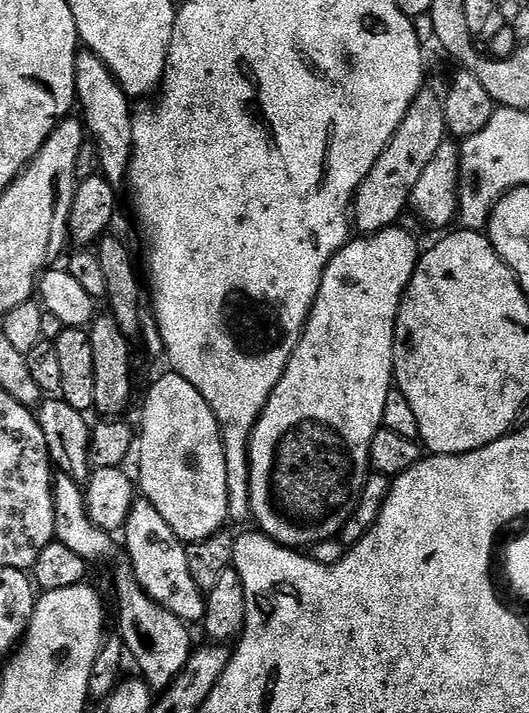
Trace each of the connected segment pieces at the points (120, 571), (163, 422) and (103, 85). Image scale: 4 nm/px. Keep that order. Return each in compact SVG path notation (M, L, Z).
M120 558L116 564L116 600L120 603L118 635L124 644L124 651L129 654L130 658L133 658L138 666L141 679L146 681L153 693L159 694L172 684L174 678L185 668L186 662L194 651L192 636L188 633L189 625L148 597L146 590L142 590L138 578L132 572L132 563L126 558Z
M171 370L165 372L165 376L158 377L157 380L149 386L148 393L144 396L144 409L140 412L140 428L138 426L140 480L138 476L138 488L142 493L143 499L149 500L154 506L154 510L158 510L158 514L162 514L162 518L166 518L166 526L170 526L170 530L174 530L174 534L180 540L185 542L205 540L216 532L221 531L221 529L227 525L224 523L229 523L230 520L228 514L228 491L226 490L226 450L224 449L224 439L220 433L218 422L214 418L214 410L210 410L206 398L202 398L202 394L198 394L198 390L194 390L194 386L190 386L190 382L186 382L186 378L182 378L177 372Z
M87 50L76 53L76 98L87 135L98 150L99 175L106 177L112 188L123 189L128 178L128 163L132 160L134 108L128 105L131 104L130 98L121 90L102 58Z

